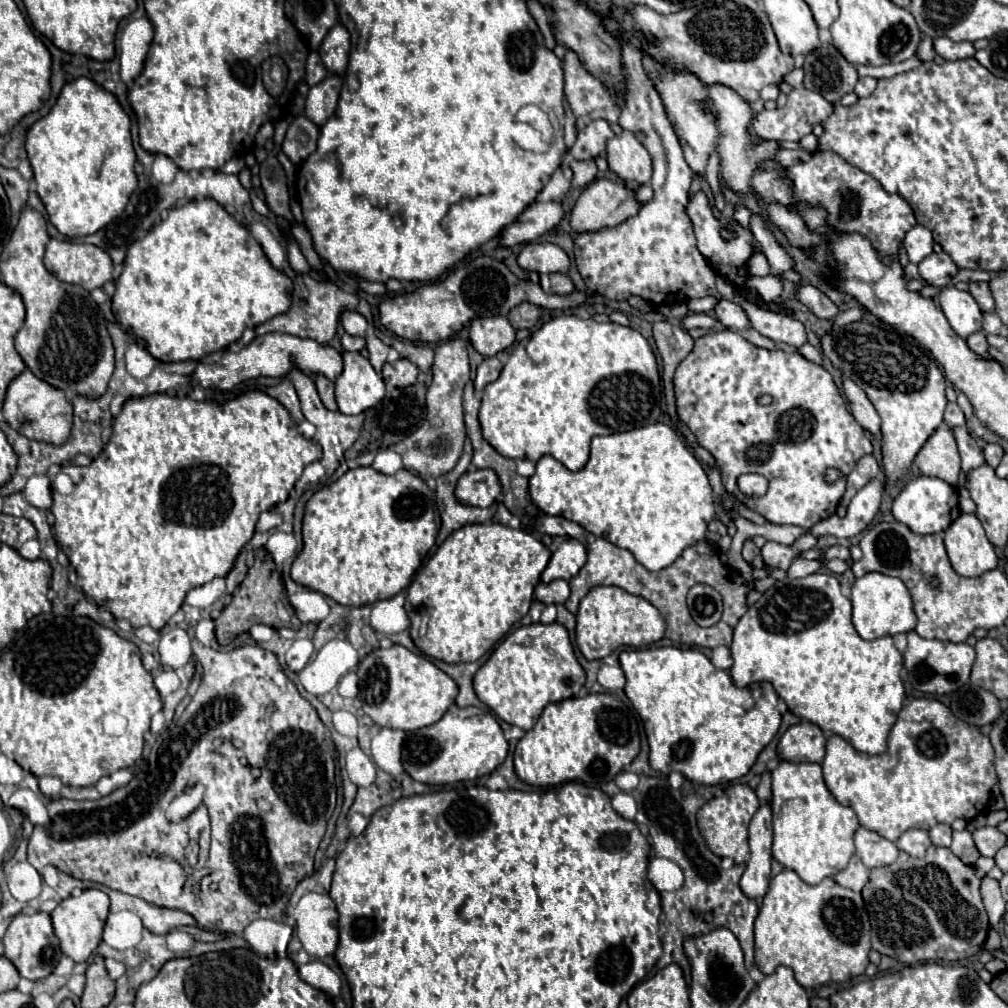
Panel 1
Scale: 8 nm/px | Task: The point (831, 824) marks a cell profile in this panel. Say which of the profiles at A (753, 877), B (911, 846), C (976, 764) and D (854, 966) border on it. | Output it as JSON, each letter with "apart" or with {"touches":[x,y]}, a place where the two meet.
{"A":{"touches":[772,830]},"B":"apart","C":{"touches":[834,796]},"D":{"touches":[803,879]}}

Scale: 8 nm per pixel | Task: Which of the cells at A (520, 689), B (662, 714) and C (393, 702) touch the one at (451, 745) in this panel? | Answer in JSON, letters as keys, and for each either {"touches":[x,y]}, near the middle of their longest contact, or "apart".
{"A":{"touches":[495,715]},"B":"apart","C":{"touches":[431,723]}}

